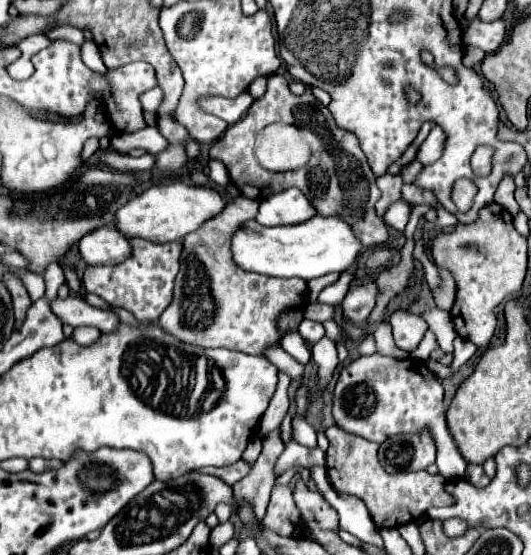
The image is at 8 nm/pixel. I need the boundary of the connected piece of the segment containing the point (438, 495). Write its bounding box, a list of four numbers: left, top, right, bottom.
[326,425,452,529]

